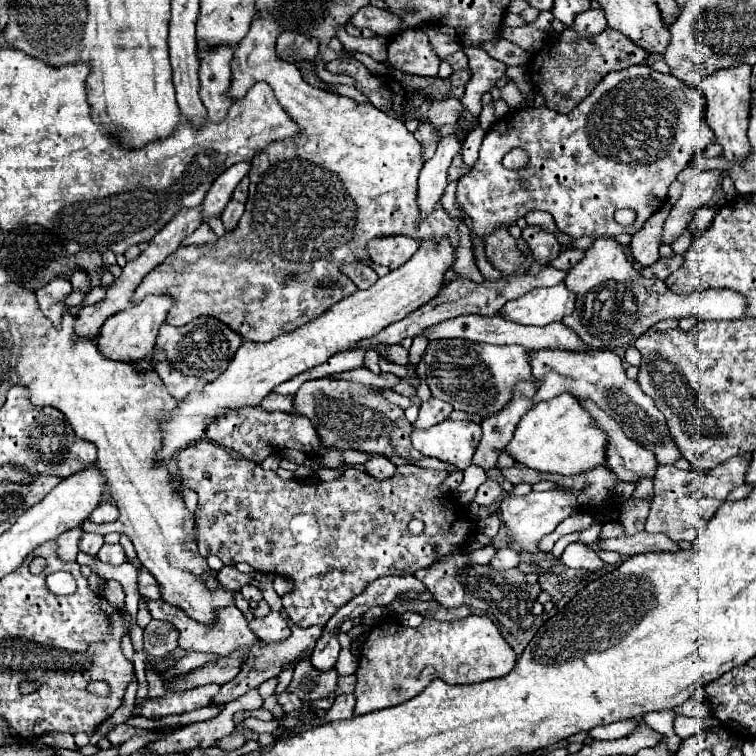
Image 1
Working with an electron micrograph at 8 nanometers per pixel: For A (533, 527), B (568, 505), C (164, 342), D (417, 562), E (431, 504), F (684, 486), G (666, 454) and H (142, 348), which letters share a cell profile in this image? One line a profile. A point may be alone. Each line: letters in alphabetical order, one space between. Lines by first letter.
A B
C
D E
F
G
H

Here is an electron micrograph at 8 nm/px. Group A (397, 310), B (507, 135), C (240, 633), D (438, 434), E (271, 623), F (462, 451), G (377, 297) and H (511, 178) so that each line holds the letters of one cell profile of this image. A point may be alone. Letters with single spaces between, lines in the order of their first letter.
A G
B H
C
D F
E

